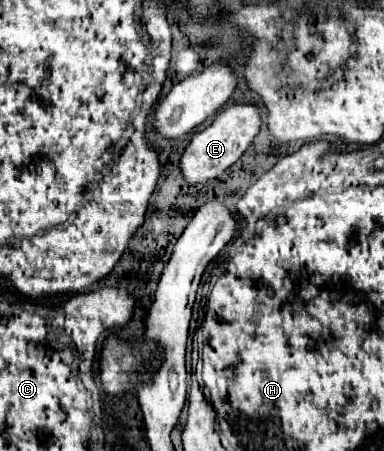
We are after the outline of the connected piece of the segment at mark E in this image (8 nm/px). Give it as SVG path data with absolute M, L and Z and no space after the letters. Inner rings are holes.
M232 105L226 111L222 111L210 127L196 133L190 141L190 145L180 155L180 171L184 175L184 181L188 185L200 185L206 181L212 181L220 177L230 165L234 165L242 153L248 149L250 141L260 131L260 113L254 105Z

